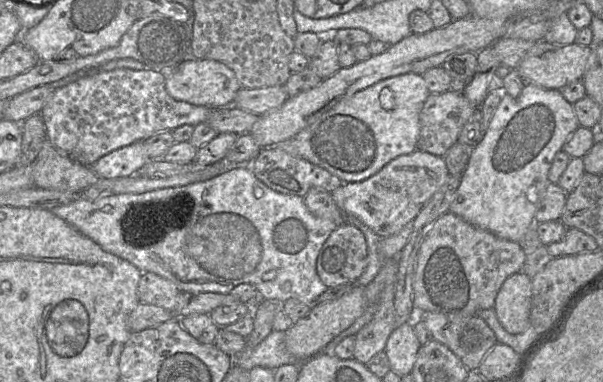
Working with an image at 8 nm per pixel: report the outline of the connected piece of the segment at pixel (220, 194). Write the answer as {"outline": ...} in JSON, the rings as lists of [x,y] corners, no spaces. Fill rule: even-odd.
{"outline":[[[240,165],[212,179],[180,187],[182,190],[154,197],[151,197],[153,191],[103,194],[94,201],[78,197],[51,211],[104,251],[127,260],[142,273],[152,272],[173,282],[180,292],[229,294],[240,284],[250,284],[257,289],[260,301],[270,300],[282,304],[288,299],[297,299],[314,305],[326,291],[328,287],[319,278],[316,263],[323,244],[338,225],[332,220],[311,214],[303,197],[284,195],[267,187],[257,179],[249,165]],[[170,198],[177,199],[177,207],[192,212],[183,227],[168,231],[162,239],[156,241],[160,232],[149,232],[149,214],[154,214],[150,203],[161,205],[161,201]]]}

